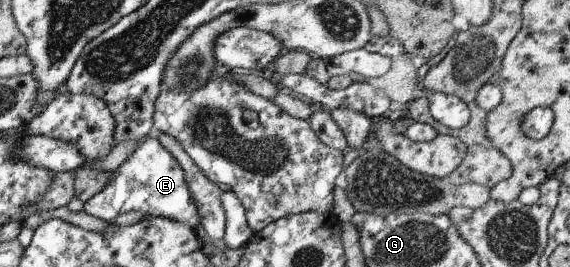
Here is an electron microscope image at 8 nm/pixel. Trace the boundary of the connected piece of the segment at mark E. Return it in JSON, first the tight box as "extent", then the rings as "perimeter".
{"extent":[83,138,201,228],"perimeter":[[[149,138],[119,169],[113,171],[109,185],[84,203],[83,209],[93,217],[105,223],[114,223],[123,213],[137,211],[144,216],[161,215],[175,219],[195,228],[201,222],[195,199],[190,196],[186,172],[179,165],[178,159],[159,143],[158,139]]]}

